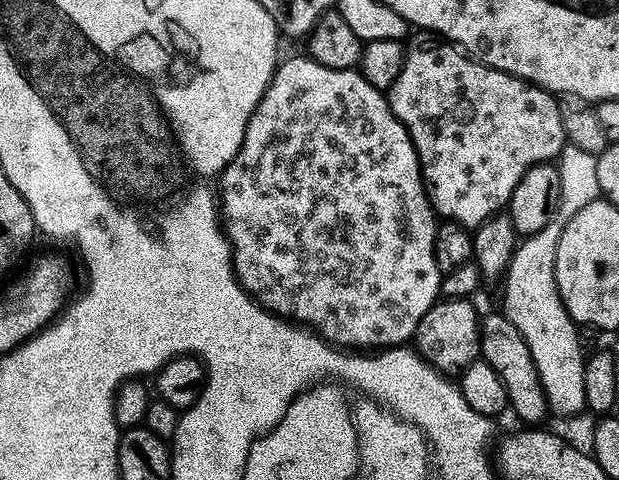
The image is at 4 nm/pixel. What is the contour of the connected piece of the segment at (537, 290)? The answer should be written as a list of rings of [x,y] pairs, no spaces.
[[[564,144],[557,158],[561,179],[557,211],[544,229],[524,236],[516,244],[515,254],[507,268],[507,276],[501,281],[501,285],[504,285],[501,312],[513,323],[513,327],[517,327],[517,331],[521,331],[529,347],[529,355],[533,355],[548,410],[555,415],[582,414],[585,409],[585,352],[583,353],[579,346],[580,330],[577,322],[567,314],[567,308],[559,294],[555,260],[561,231],[565,231],[569,219],[573,219],[573,215],[577,215],[581,207],[593,203],[600,196],[595,159],[596,154],[582,144]]]

